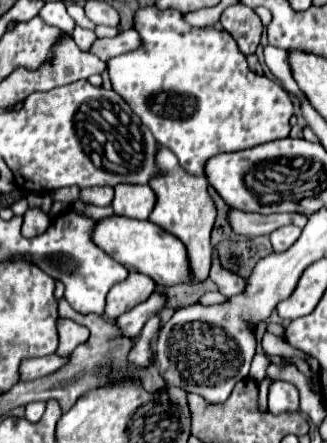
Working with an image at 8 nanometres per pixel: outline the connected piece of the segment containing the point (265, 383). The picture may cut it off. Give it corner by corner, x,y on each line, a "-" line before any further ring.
266,377
260,384
259,384
259,395
258,395
258,404
260,404
260,410
262,412
268,412
268,388
270,386
271,378

